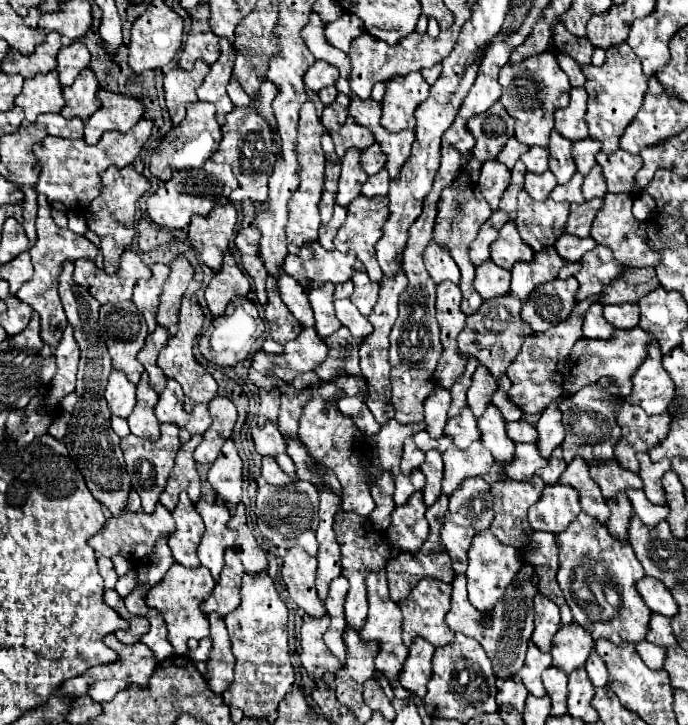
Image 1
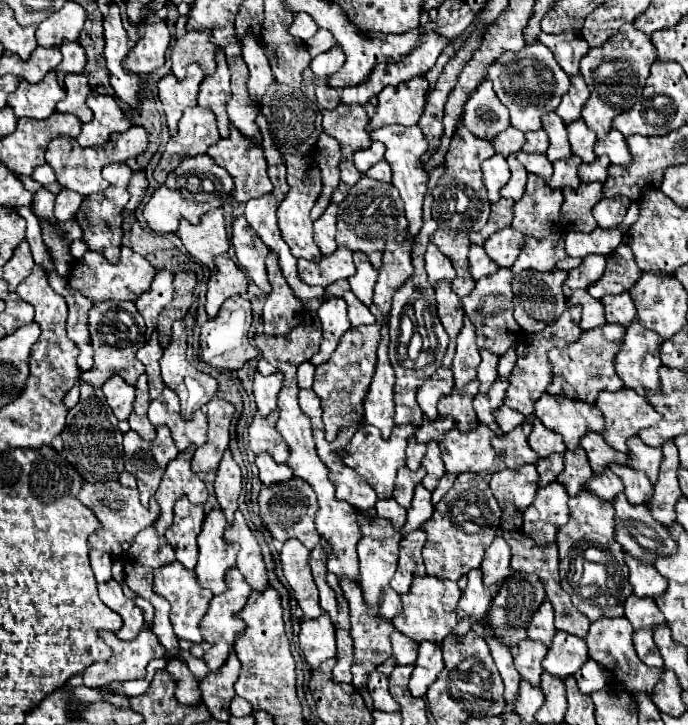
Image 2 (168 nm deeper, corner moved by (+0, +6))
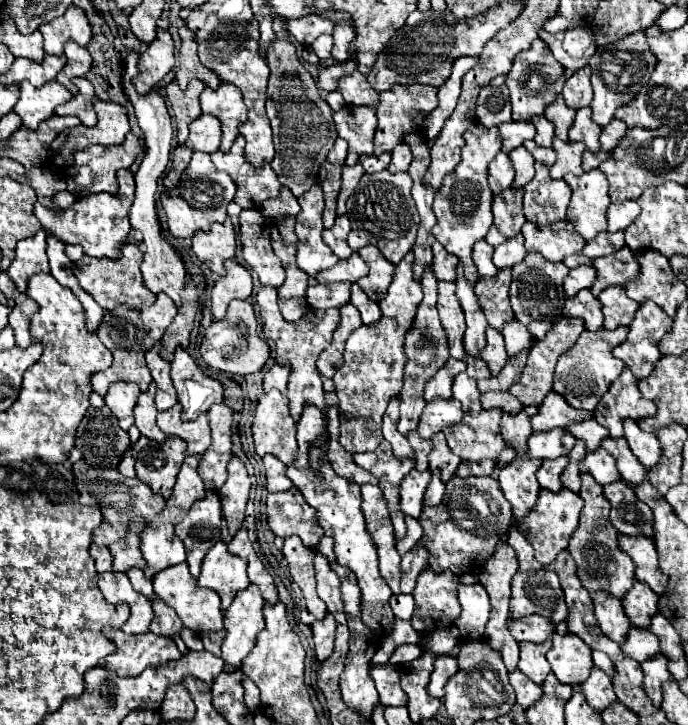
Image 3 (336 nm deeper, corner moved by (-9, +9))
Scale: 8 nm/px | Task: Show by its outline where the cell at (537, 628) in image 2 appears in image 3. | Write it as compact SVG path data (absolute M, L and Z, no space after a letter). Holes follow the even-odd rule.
M533 614L527 618L509 620L509 630L517 642L545 642L553 636L555 626L551 626L551 622L547 622L541 614Z

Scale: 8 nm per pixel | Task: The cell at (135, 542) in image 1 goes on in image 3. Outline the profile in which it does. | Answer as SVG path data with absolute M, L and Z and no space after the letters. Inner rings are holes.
M83 460L75 462L73 466L75 478L77 478L77 490L81 494L81 504L87 506L99 506L103 510L103 522L99 524L99 528L93 532L93 542L99 546L111 546L117 540L125 538L129 532L129 522L135 516L143 516L151 522L151 518L155 518L155 514L159 514L159 510L163 510L165 506L165 498L159 494L153 494L151 488L143 482L139 482L137 478L127 478L123 476L119 470L97 470L87 466Z

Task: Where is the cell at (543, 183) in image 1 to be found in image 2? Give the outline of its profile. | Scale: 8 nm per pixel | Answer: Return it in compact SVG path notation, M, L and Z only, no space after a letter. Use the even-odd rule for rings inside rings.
M520 151L516 155L516 159L526 167L528 173L534 173L538 177L542 177L546 183L552 177L552 163L548 161L548 157L544 153L524 153Z

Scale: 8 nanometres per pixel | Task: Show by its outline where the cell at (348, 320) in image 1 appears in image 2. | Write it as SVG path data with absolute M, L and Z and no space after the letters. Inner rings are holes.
M346 291L344 293L344 301L348 305L348 319L352 323L352 327L358 327L358 325L370 325L374 323L374 315L368 311L366 305L362 305L352 291Z

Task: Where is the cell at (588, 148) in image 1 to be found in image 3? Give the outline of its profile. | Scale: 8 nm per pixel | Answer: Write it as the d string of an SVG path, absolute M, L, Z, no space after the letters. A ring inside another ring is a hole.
M589 108L577 110L575 122L569 130L569 140L583 142L591 152L599 152L599 134L601 128L591 120L591 110Z

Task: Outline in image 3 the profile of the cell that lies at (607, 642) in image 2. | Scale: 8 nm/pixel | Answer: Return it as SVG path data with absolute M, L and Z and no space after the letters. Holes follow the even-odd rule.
M597 592L593 598L593 604L595 604L597 622L603 634L613 642L623 644L627 640L631 622L627 622L627 614L623 614L621 602L617 598L609 598L605 592Z

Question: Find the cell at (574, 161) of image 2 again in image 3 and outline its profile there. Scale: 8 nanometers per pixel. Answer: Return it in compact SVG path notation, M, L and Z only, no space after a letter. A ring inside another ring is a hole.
M559 138L553 140L553 150L557 154L555 164L551 166L551 178L563 178L567 172L583 174L581 156L585 152L583 142L561 142Z

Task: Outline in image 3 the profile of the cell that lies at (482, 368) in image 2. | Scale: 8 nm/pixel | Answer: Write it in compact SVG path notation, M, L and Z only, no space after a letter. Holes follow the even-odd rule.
M491 326L487 328L485 336L487 336L487 346L481 350L481 358L487 362L491 376L495 376L495 374L499 374L499 370L507 362L505 342L503 342L503 334Z

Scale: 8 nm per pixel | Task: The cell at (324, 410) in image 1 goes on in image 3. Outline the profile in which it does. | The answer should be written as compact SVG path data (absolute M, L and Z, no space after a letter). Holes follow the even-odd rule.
M331 406L329 408L329 448L327 448L327 458L331 460L333 470L337 472L337 476L355 482L359 486L363 484L379 484L377 478L369 472L359 468L351 454L347 450L343 450L343 446L339 444L339 406Z

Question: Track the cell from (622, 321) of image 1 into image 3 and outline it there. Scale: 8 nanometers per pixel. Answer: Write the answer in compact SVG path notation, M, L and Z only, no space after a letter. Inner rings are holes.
M609 286L597 298L603 304L603 326L607 330L613 330L617 326L629 326L631 318L635 318L635 310L639 308L639 302L631 300L621 286Z

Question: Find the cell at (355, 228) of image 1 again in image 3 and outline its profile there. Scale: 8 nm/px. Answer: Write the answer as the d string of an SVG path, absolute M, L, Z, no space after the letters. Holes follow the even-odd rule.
M387 170L363 174L359 186L347 200L347 216L351 220L351 232L347 238L351 250L357 252L363 246L373 244L391 264L397 264L411 250L419 224L419 214L411 198L411 176L407 172L391 174Z

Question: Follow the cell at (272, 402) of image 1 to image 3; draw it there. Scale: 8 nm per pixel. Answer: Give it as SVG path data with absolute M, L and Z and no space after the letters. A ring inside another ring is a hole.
M275 364L267 374L265 374L265 380L263 380L263 390L265 392L271 392L271 390L279 390L279 392L287 392L287 380L289 380L289 374L291 374L291 366L279 366Z

